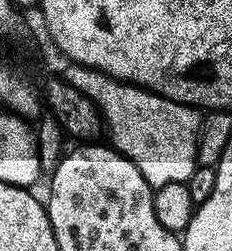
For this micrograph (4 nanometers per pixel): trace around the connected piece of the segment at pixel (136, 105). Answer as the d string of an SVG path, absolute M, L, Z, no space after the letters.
M70 64L65 68L66 82L95 103L110 132L111 145L136 164L151 189L168 183L185 183L191 178L198 165L198 142L204 119L197 107L182 105L142 87L116 81L88 66Z

